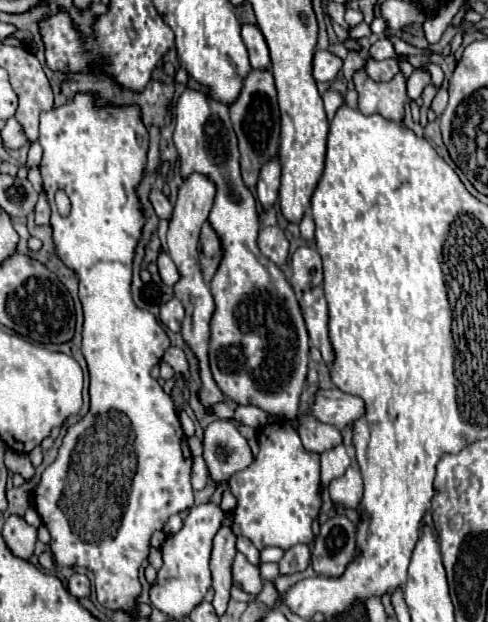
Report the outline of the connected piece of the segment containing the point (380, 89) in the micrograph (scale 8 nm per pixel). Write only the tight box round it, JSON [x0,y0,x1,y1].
[354,70,406,122]

